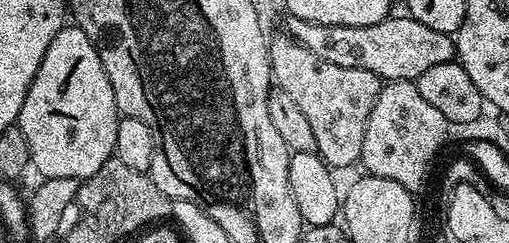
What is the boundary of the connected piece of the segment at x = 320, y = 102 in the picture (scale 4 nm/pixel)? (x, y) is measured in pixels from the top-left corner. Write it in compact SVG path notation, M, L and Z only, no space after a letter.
M271 36L268 41L273 84L288 91L288 96L308 119L312 135L316 135L316 152L323 163L334 171L357 166L364 151L364 127L368 127L368 115L372 115L376 95L383 87L382 78L360 67L336 67L336 63L312 55L296 38L281 36Z

